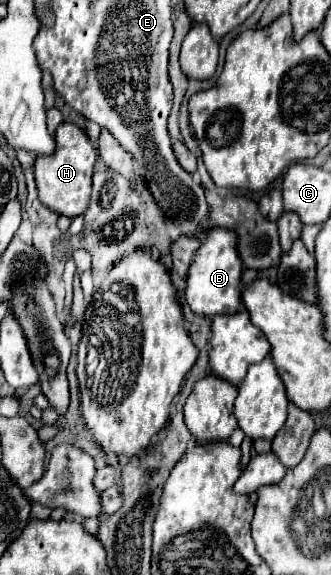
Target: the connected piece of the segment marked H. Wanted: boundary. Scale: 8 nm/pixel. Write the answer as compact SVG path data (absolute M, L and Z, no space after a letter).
M61 123L55 133L55 141L57 147L51 155L35 159L35 181L39 199L45 207L57 211L59 215L77 217L87 211L87 203L91 197L91 173L97 161L97 149L93 147L87 133L73 123Z

